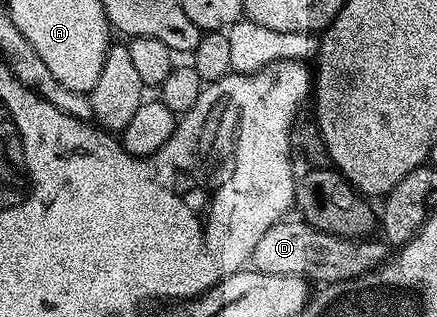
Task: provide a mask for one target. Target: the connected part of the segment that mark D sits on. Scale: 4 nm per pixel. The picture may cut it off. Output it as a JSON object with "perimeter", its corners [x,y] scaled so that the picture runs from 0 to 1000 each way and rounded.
{"perimeter":[[[654,688],[593,751],[574,826],[581,849],[616,868],[680,868],[728,896],[799,886],[863,845],[892,811],[888,770],[854,754],[767,744],[730,729],[684,688]]]}

